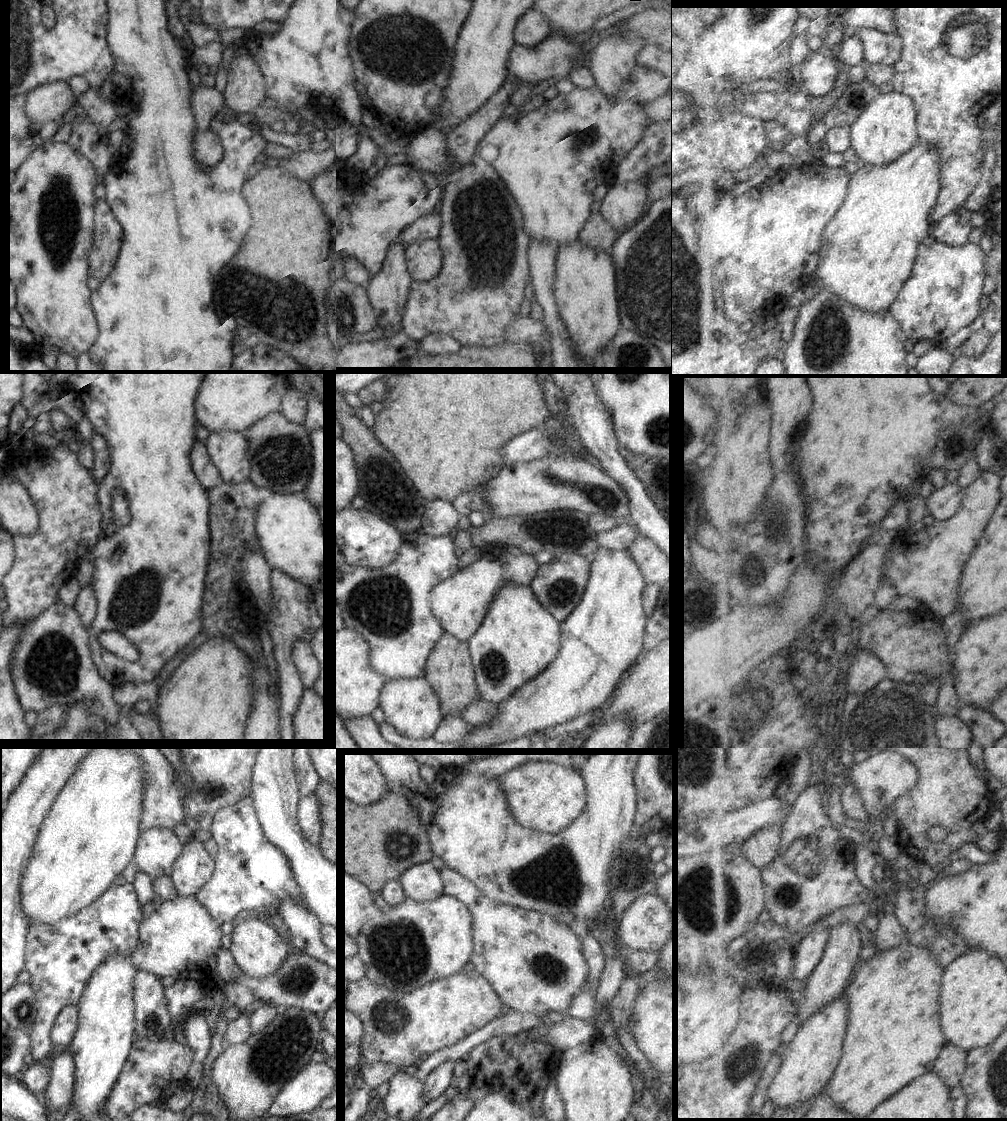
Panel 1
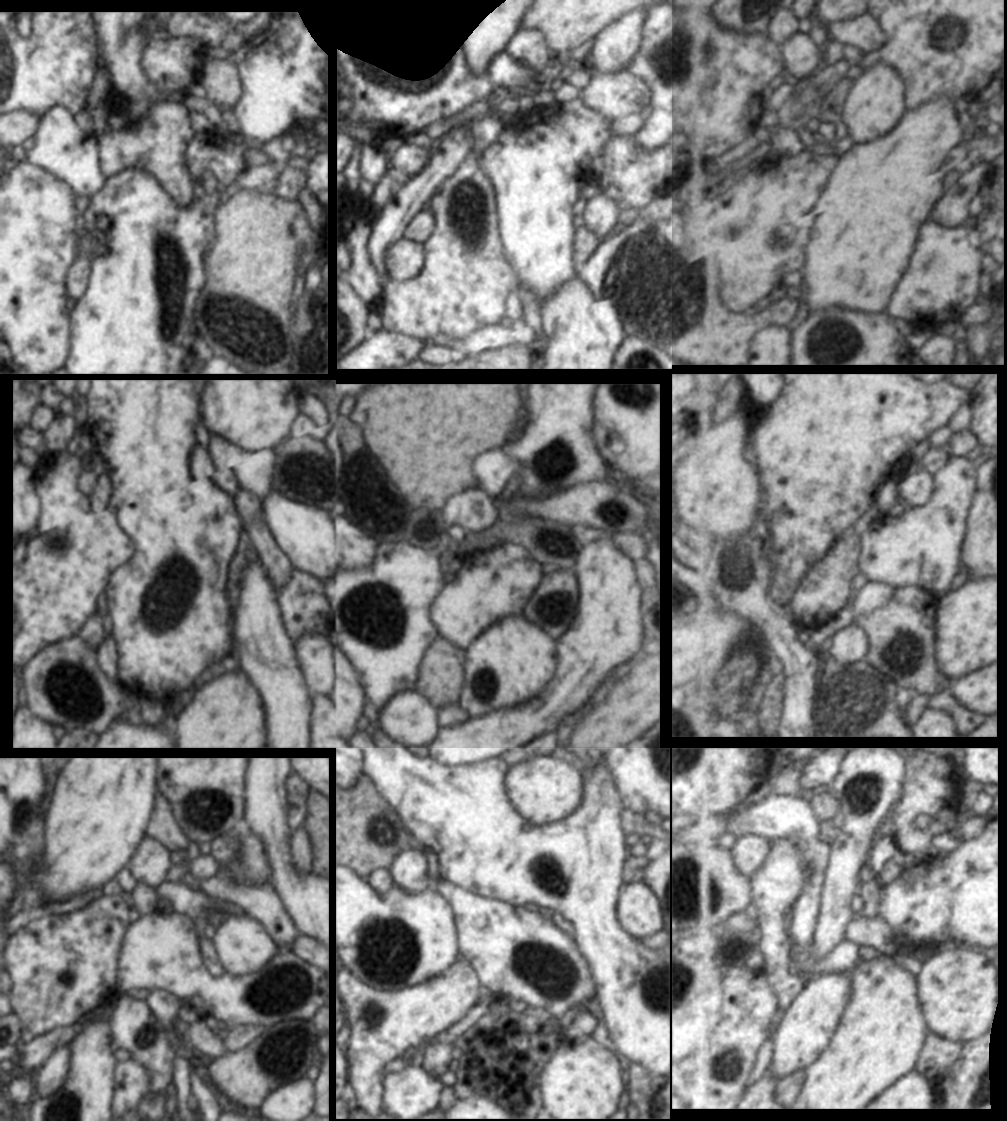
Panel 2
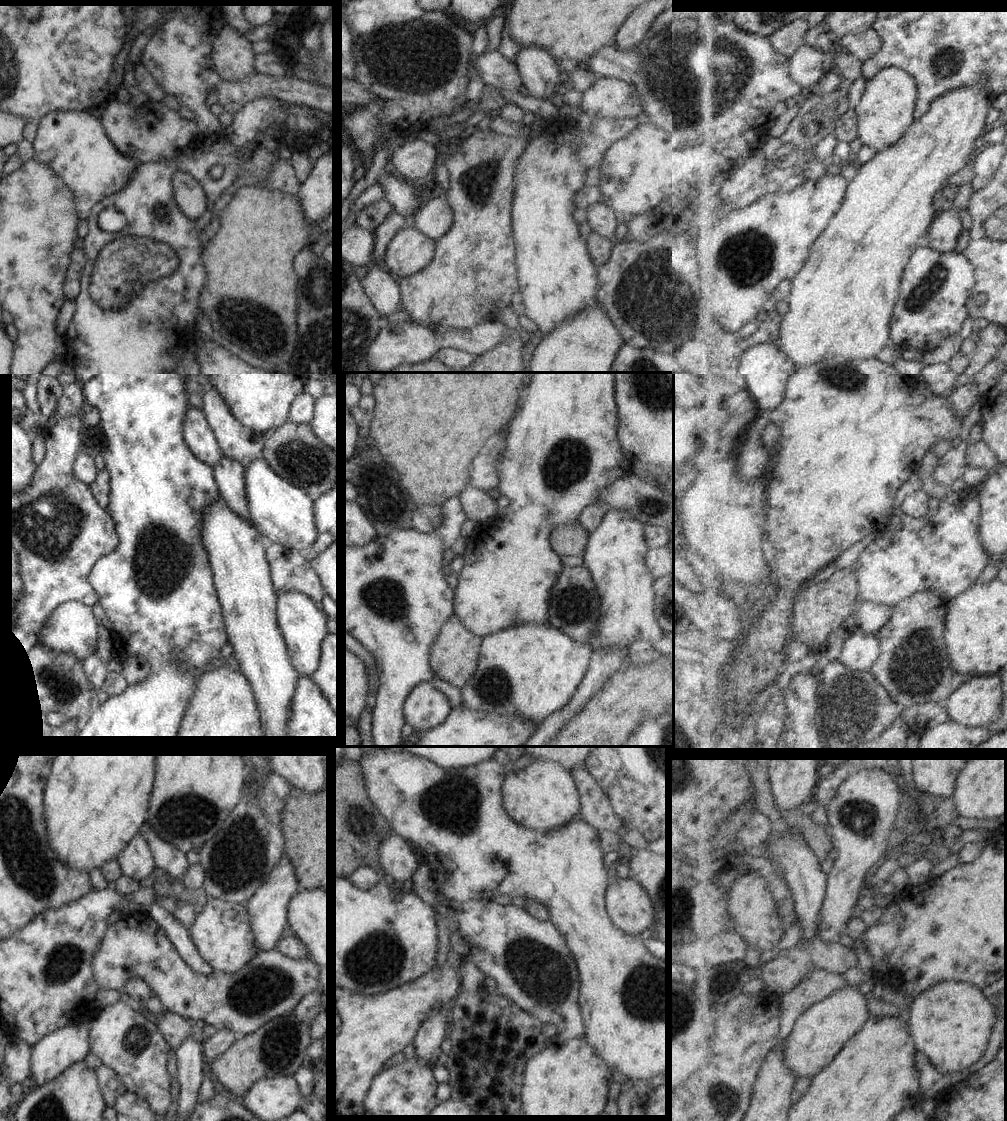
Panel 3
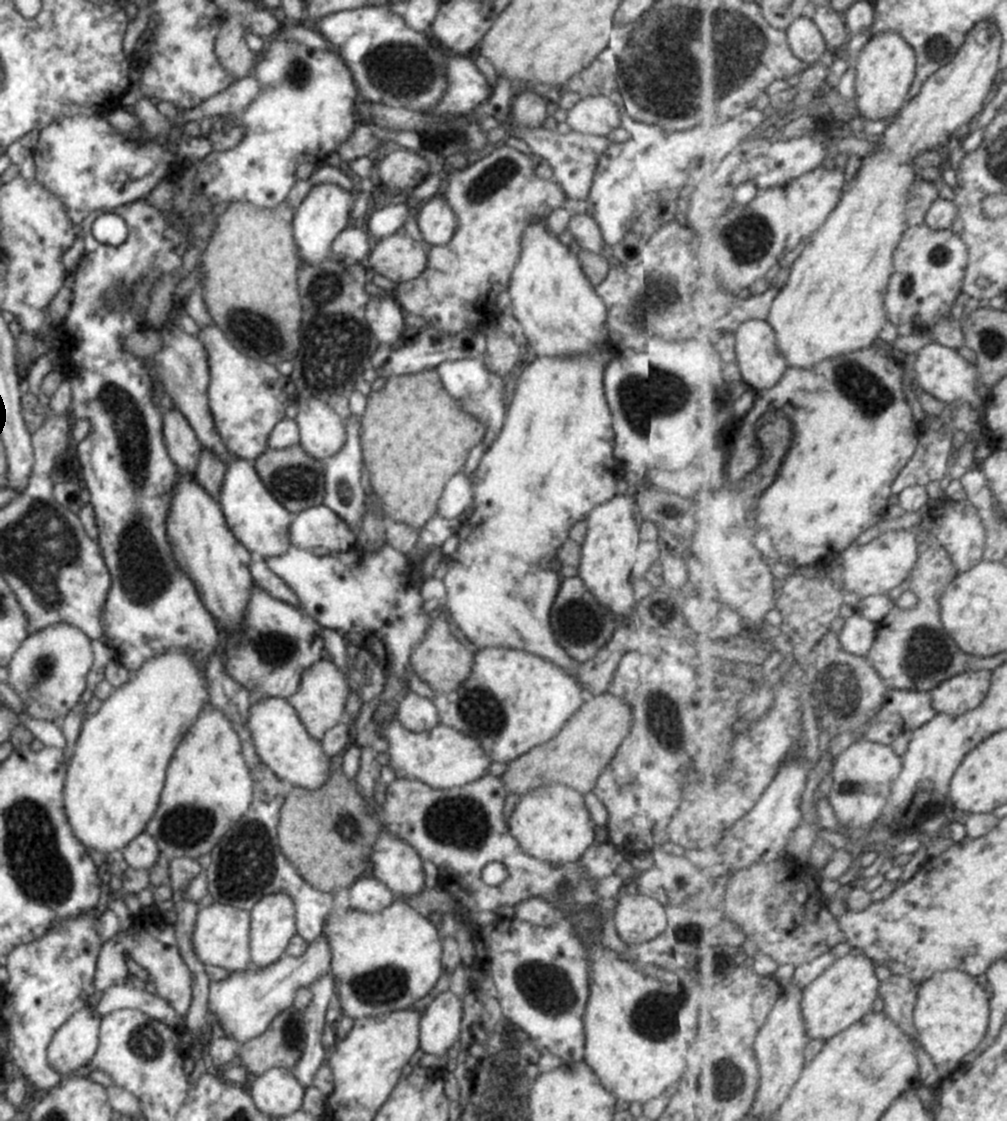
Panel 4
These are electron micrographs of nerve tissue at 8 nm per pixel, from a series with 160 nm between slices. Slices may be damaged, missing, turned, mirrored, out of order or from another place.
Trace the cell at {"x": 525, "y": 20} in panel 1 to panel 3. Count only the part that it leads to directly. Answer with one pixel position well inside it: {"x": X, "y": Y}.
{"x": 538, "y": 69}

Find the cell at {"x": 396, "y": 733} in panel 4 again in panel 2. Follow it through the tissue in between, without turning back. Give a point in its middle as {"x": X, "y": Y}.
{"x": 607, "y": 629}

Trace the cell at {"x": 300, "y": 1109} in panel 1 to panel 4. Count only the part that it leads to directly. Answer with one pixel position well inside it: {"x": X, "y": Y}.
{"x": 275, "y": 1092}

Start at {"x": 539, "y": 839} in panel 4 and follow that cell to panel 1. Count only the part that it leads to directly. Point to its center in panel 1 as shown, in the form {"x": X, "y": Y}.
{"x": 546, "y": 796}

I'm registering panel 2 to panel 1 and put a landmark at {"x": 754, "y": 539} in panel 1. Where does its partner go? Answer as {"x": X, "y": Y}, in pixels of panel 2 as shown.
{"x": 733, "y": 524}

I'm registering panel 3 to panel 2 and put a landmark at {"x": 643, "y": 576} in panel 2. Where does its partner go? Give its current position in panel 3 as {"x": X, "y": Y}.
{"x": 657, "y": 566}

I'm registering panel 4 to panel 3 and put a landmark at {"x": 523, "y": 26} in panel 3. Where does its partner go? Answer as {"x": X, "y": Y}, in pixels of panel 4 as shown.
{"x": 517, "y": 38}

